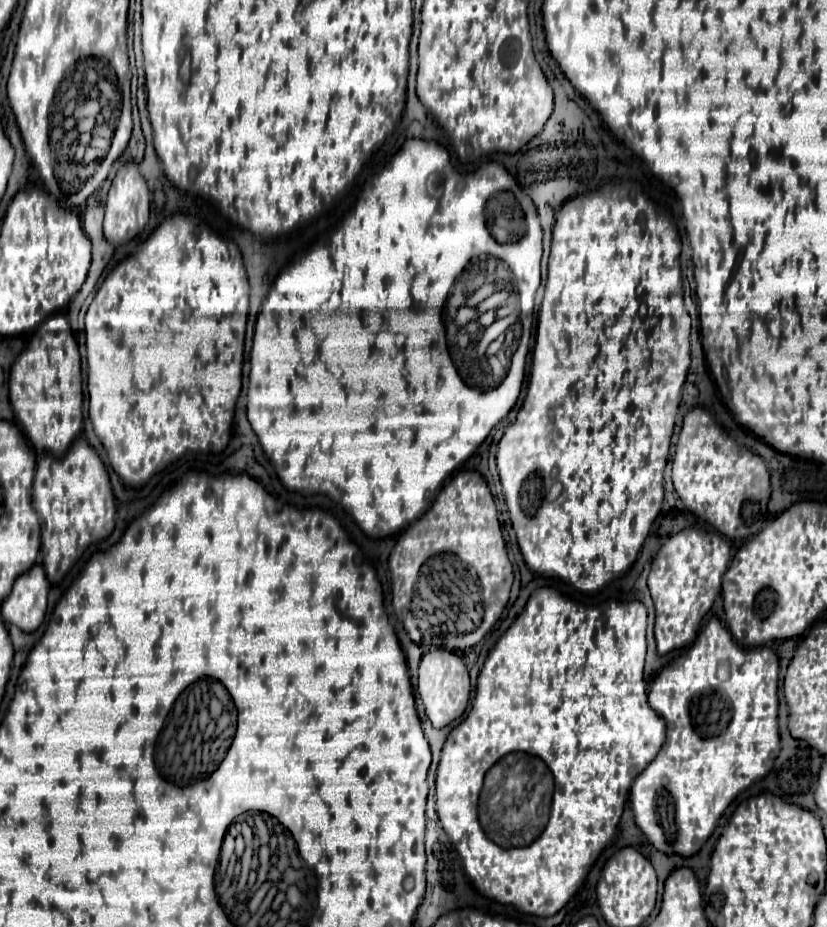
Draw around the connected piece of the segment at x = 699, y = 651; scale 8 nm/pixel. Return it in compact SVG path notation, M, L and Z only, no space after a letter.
M717 616L705 624L687 652L655 676L649 686L649 704L665 718L667 740L655 760L632 783L629 804L637 826L657 850L681 856L699 852L731 800L771 770L779 754L777 684L777 654L767 646L739 646Z

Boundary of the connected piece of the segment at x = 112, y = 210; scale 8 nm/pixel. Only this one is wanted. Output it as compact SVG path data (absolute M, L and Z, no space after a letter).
M137 162L121 164L115 178L111 180L111 188L105 202L105 222L103 222L105 238L113 244L123 244L135 238L149 220L149 204L151 204L151 194L143 174L139 172Z

